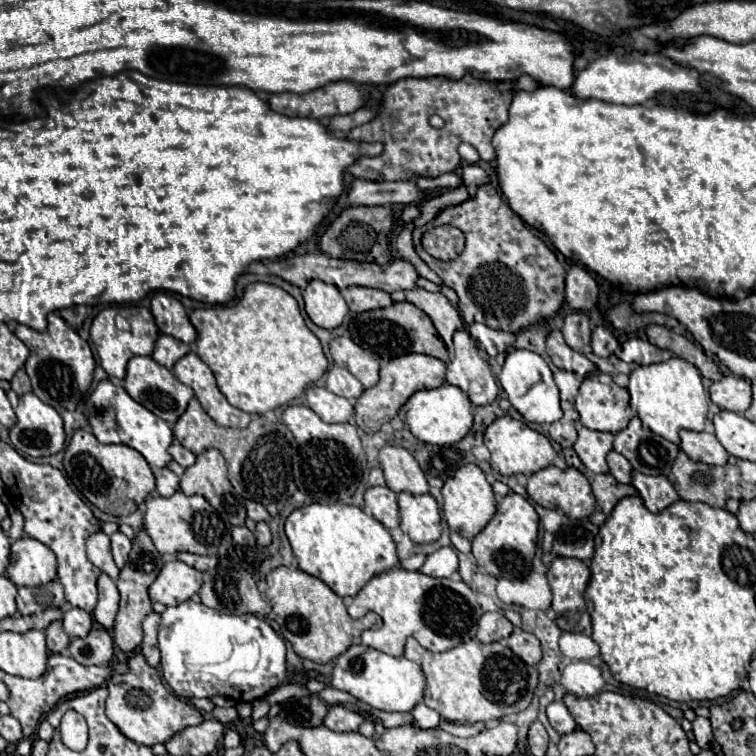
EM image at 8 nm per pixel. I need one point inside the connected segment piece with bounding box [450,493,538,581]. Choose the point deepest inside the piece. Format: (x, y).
(505, 548)

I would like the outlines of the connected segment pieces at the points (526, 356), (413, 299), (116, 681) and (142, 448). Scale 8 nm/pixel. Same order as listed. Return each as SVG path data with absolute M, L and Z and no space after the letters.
M512 349L506 355L506 363L504 363L498 379L500 379L500 385L504 387L510 403L520 411L520 415L526 421L554 423L554 421L560 419L562 409L560 409L558 387L554 383L554 377L552 377L552 371L550 371L548 363L540 355L536 355L532 351L526 351L526 349Z
M418 287L412 291L394 291L390 297L392 297L392 301L408 301L408 303L416 305L418 309L422 309L432 319L434 327L438 329L440 337L446 341L448 347L452 347L454 331L464 327L464 321L462 321L458 309L454 309L442 293L430 293L430 291Z
M136 653L128 659L130 673L126 675L114 675L106 687L108 687L108 699L106 699L106 715L108 719L134 743L152 747L156 743L166 743L174 733L180 733L188 725L200 725L204 721L202 713L176 697L166 685L162 683L158 671L148 665L144 655Z
M110 379L100 381L96 385L96 389L86 397L82 413L86 415L86 419L88 419L90 427L92 427L92 433L100 443L128 445L128 447L136 449L138 453L142 453L152 469L166 467L172 461L172 457L168 453L168 447L174 441L172 429L168 427L168 423L164 419L156 417L152 411L148 411L140 403L136 403L124 391L122 385L114 385Z

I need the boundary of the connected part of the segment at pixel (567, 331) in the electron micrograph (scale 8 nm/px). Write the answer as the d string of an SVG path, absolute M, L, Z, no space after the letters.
M572 313L572 315L568 315L564 319L562 333L564 333L566 343L574 351L582 351L584 345L590 345L590 335L592 335L590 317L586 313Z

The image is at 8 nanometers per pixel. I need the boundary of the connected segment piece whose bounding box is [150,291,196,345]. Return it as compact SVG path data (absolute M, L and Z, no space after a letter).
M157 292L152 299L150 309L162 333L172 335L188 345L196 341L196 329L192 327L182 303L173 294Z

